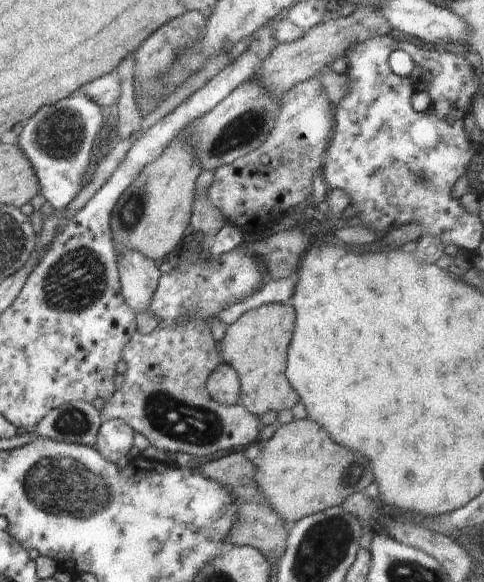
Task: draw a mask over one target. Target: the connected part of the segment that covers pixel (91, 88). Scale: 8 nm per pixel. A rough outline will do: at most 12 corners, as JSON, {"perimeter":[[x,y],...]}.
{"perimeter":[[117,71],[83,84],[83,92],[106,112],[120,95]]}

